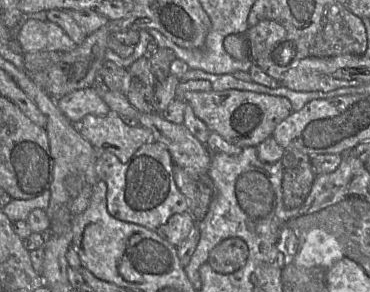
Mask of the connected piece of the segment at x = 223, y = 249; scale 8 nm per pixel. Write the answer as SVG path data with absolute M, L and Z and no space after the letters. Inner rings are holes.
M229 237L209 253L208 264L219 274L231 274L242 268L248 258L248 246L238 237Z

